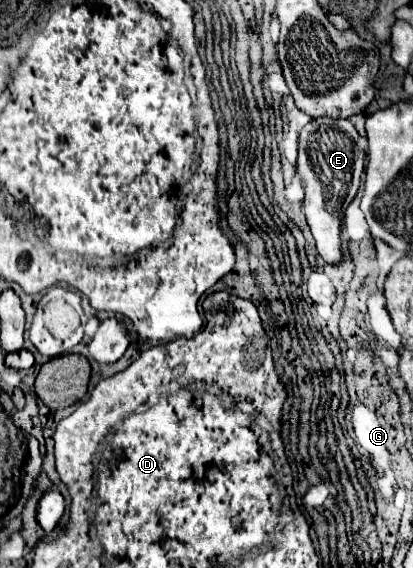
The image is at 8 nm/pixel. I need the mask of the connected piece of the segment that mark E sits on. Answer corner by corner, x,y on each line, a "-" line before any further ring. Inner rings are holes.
318,118
304,126
300,132
300,154
298,154
298,170
306,184
306,200
304,214
312,236
316,240
318,254
324,262
336,266
344,262
346,252
342,252
344,244
340,238
342,220
348,204
354,200
356,190
360,186
360,174
364,170
366,152
356,144
358,132
348,120
332,120

